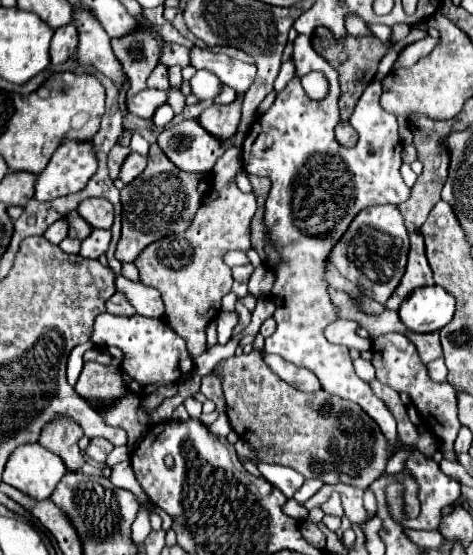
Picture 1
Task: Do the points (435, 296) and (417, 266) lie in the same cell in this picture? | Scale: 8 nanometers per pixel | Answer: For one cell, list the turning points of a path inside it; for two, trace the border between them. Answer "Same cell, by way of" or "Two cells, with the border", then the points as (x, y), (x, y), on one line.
Two cells, with the border (397, 311), (399, 310), (400, 304), (402, 304), (402, 302), (408, 296), (410, 296), (410, 294), (416, 288), (435, 285)

